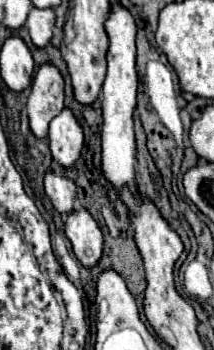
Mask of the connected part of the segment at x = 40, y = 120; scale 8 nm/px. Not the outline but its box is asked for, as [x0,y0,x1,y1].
[27,65,63,139]

